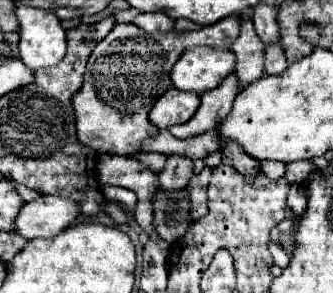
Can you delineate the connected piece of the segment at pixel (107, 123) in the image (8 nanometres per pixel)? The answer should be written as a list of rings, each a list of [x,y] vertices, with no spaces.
[[[228,16],[216,24],[192,32],[170,30],[148,34],[136,24],[116,24],[116,28],[90,54],[84,72],[84,84],[72,98],[78,142],[96,152],[120,154],[128,158],[142,152],[142,142],[158,134],[158,128],[148,120],[148,112],[172,86],[170,70],[180,60],[184,50],[192,46],[230,48],[236,38],[238,16]]]

